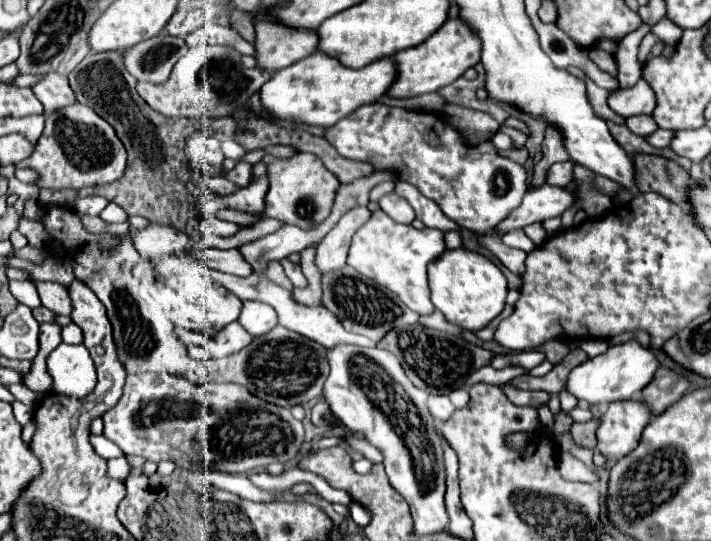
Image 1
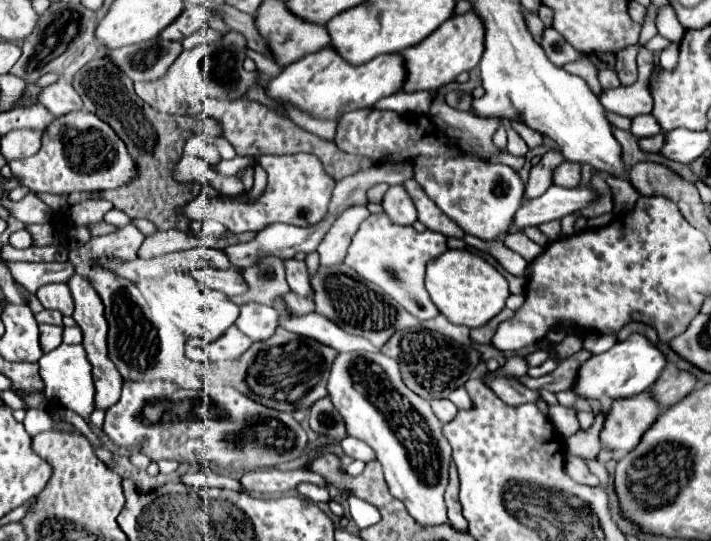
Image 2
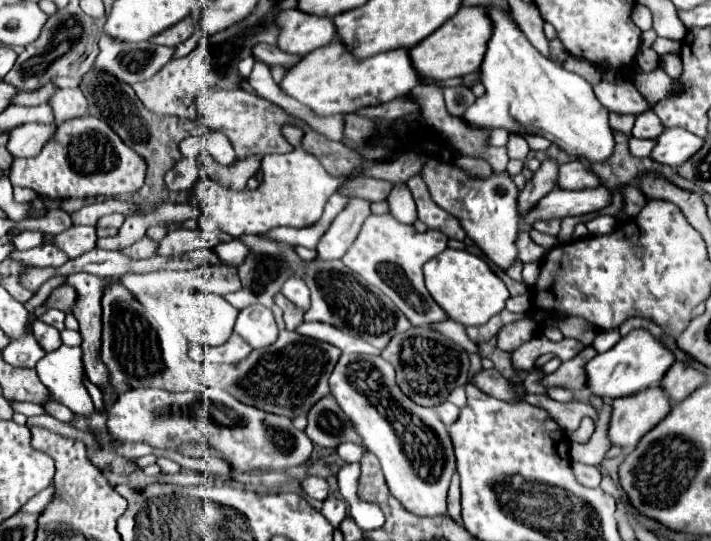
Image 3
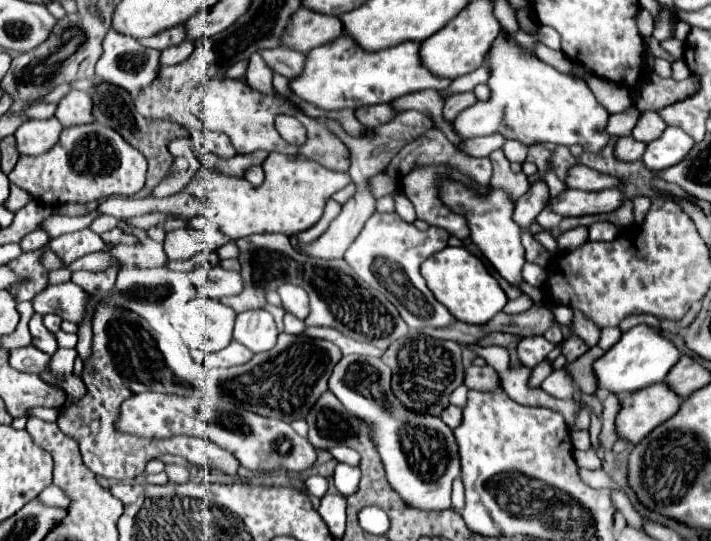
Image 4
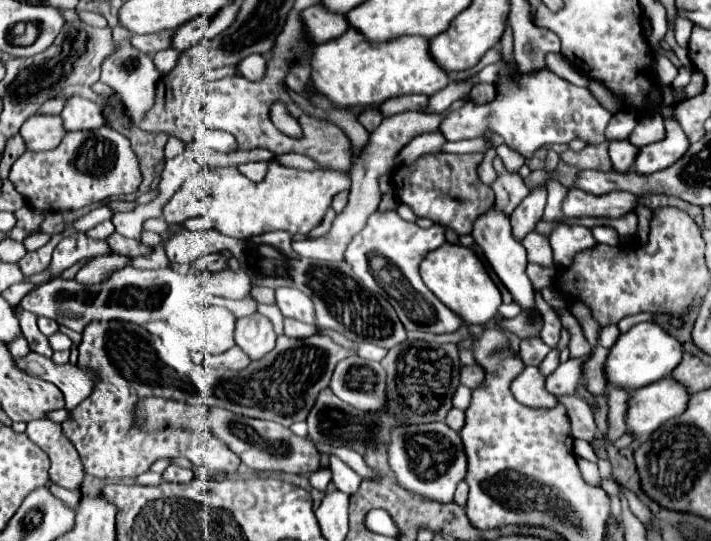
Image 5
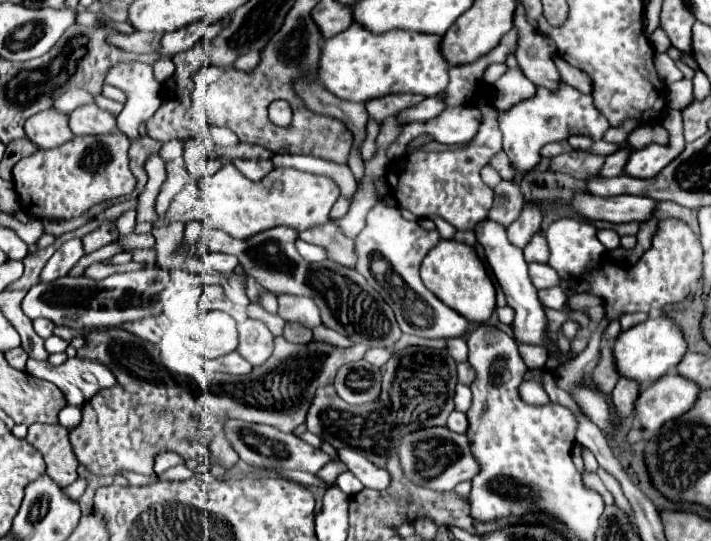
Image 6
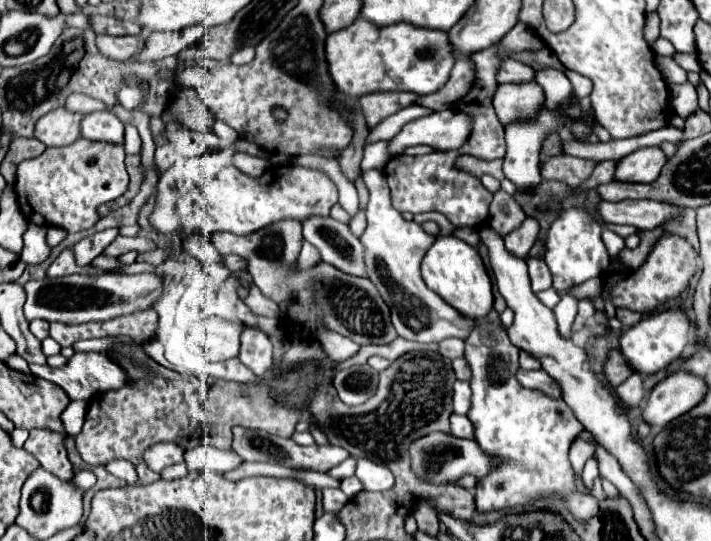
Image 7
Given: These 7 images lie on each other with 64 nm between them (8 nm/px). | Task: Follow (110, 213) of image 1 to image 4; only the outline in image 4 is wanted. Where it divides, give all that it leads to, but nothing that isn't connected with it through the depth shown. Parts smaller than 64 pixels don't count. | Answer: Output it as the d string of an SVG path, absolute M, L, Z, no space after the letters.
M104 214L104 216L100 216L100 218L96 218L96 220L92 222L90 230L96 232L96 234L102 234L102 232L108 232L108 230L112 230L112 228L116 228L116 226L118 226L118 220Z

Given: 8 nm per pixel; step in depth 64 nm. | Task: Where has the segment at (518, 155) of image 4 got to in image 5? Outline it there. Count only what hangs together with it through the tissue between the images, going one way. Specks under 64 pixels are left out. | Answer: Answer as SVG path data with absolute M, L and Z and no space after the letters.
M504 144L496 148L496 154L498 154L498 158L504 162L504 168L506 168L508 172L518 172L518 168L524 164L522 156L518 156L514 150L510 150L510 148L504 146Z

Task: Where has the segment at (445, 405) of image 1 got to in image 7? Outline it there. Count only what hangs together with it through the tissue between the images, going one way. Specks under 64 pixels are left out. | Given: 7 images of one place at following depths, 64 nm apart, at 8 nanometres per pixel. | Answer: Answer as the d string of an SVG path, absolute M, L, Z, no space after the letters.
M452 414L450 416L450 426L452 426L452 434L456 438L474 438L474 426L472 422L466 418L466 416L458 416L458 414Z

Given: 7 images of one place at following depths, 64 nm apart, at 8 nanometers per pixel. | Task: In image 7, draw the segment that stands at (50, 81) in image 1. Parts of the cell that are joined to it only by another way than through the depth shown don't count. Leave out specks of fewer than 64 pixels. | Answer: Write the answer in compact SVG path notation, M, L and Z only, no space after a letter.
M108 110L86 114L82 120L82 136L88 140L124 144L124 124Z

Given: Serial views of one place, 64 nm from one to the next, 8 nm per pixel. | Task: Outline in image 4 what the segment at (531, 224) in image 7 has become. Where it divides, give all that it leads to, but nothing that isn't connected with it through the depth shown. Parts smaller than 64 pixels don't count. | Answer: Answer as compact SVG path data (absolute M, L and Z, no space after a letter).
M538 180L530 186L530 190L516 202L512 220L520 226L520 230L528 230L530 224L536 222L536 216L546 208L548 204L548 186L544 180Z

